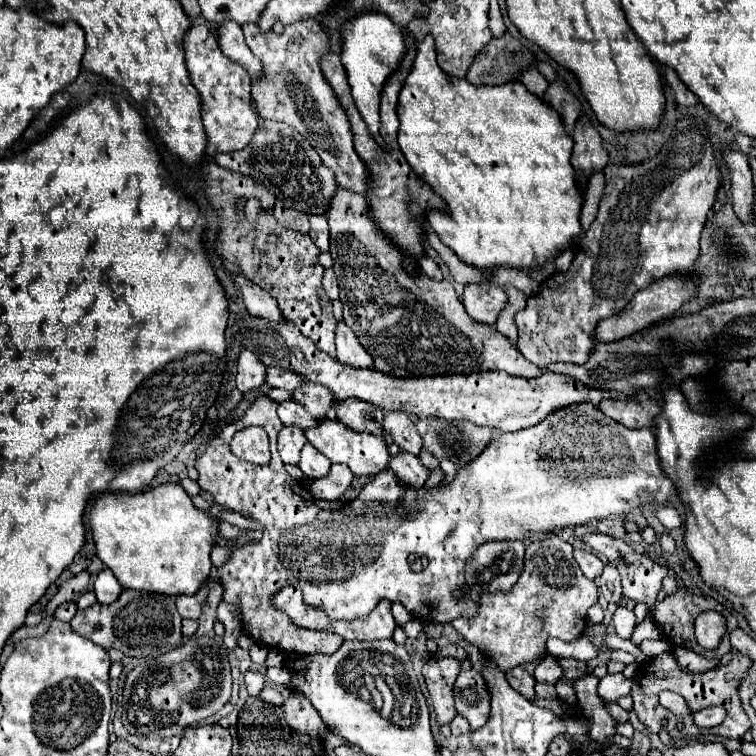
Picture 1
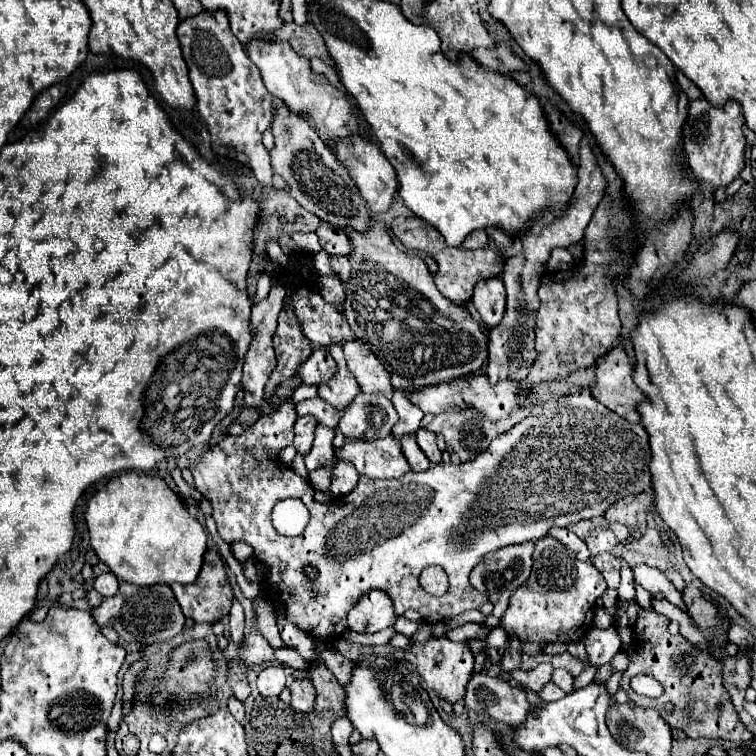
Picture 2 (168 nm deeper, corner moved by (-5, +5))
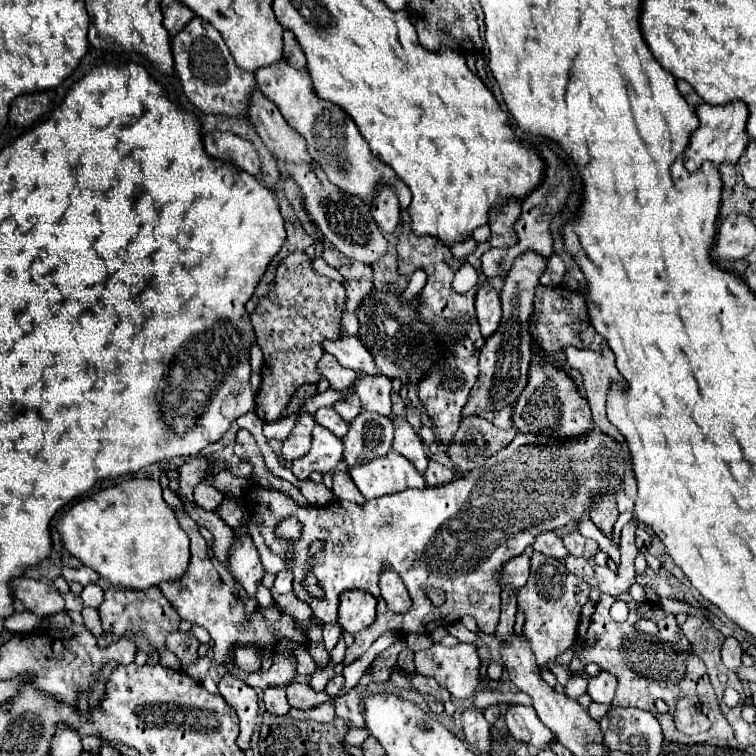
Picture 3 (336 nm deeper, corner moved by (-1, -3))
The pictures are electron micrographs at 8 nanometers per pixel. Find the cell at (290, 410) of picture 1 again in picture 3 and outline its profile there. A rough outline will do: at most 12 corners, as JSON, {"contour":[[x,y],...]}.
{"contour":[[319,408],[315,422],[335,436],[347,434],[347,422],[333,408]]}

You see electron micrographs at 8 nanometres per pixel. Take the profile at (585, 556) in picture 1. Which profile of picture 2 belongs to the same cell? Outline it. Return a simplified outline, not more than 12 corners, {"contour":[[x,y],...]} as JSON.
{"contour":[[559,526],[549,536],[575,552],[577,560],[589,560],[587,544],[577,534]]}

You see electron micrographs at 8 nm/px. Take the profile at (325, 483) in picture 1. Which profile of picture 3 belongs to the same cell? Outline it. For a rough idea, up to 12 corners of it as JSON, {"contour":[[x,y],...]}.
{"contour":[[347,470],[333,474],[333,494],[339,500],[365,504]]}

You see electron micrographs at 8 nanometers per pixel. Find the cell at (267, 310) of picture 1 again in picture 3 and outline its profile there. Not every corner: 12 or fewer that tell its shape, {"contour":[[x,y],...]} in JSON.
{"contour":[[357,336],[325,340],[323,350],[345,368],[377,374]]}

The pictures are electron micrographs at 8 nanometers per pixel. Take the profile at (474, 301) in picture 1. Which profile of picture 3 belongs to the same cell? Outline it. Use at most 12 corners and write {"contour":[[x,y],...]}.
{"contour":[[487,282],[477,290],[481,334],[489,338],[501,322],[499,292]]}

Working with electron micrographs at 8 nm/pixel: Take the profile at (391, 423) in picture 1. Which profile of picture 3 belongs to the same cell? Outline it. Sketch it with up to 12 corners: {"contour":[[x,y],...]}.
{"contour":[[429,460],[427,486],[447,484],[455,478],[453,470]]}

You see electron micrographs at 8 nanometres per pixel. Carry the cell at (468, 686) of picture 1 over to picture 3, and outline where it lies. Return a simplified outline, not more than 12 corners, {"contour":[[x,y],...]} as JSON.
{"contour":[[509,704],[507,732],[543,748],[555,740],[533,706]]}

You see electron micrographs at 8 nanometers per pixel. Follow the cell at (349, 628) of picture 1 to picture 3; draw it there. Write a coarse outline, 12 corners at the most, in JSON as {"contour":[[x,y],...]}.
{"contour":[[363,590],[343,592],[337,624],[359,634],[377,616],[377,600]]}

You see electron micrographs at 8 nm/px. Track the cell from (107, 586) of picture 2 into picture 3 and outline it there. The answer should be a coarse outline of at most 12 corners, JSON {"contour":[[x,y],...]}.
{"contour":[[87,584],[81,592],[85,606],[99,608],[105,600],[101,584]]}

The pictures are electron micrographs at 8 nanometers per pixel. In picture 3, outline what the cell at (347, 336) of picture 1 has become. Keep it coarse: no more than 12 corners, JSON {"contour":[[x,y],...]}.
{"contour":[[359,372],[363,410],[391,416],[391,380]]}

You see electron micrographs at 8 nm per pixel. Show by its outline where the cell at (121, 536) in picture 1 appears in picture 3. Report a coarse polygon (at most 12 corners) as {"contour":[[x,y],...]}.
{"contour":[[159,480],[73,504],[65,548],[117,588],[189,568],[189,536]]}

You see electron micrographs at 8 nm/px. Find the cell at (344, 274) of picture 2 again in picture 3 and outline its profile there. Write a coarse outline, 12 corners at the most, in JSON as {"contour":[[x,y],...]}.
{"contour":[[345,280],[345,306],[355,314],[373,290],[371,280]]}

